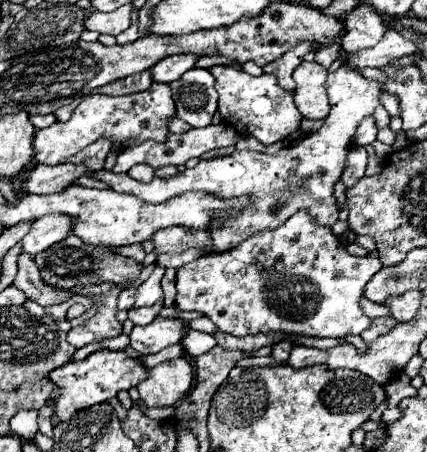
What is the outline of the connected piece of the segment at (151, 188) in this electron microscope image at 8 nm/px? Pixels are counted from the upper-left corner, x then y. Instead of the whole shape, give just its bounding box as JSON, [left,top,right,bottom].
[96,65,380,253]

